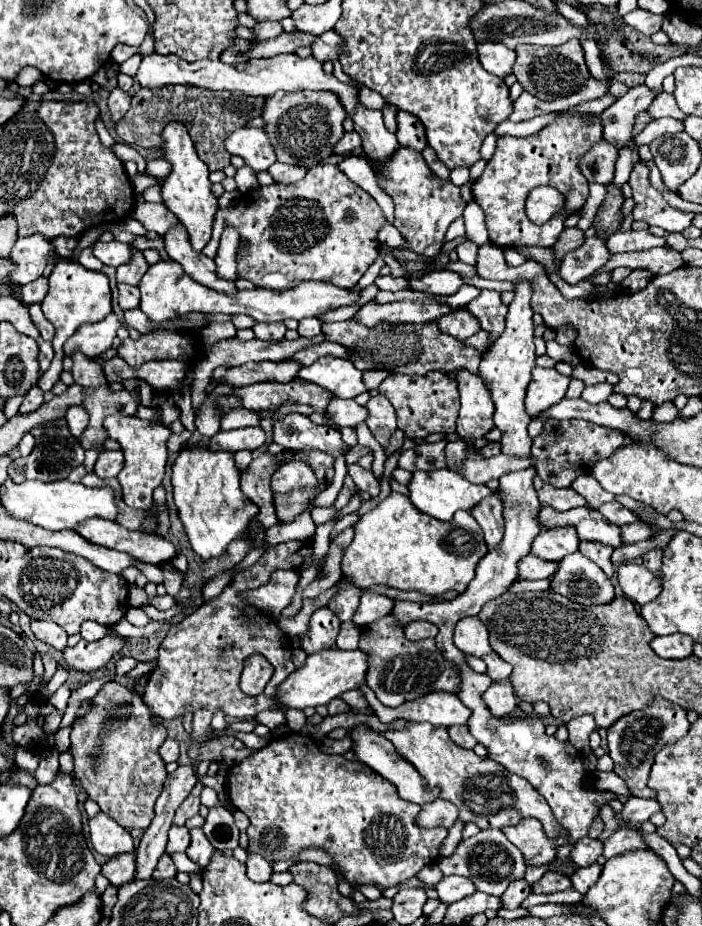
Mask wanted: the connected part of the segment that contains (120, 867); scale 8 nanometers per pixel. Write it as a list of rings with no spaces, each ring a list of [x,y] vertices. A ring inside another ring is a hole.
[[[118,855],[118,857],[112,857],[108,859],[104,865],[102,865],[102,875],[116,887],[120,887],[122,883],[128,883],[132,877],[134,877],[134,861],[136,857],[134,855]]]

